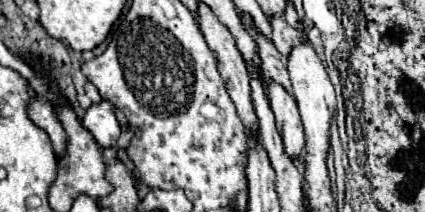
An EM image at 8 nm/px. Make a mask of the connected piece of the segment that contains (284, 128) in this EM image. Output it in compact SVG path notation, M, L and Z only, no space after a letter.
M270 80L268 100L276 118L276 128L284 140L284 152L290 156L290 160L300 158L304 140L302 140L302 122L298 116L298 106L294 104L294 96L288 94L278 82Z

